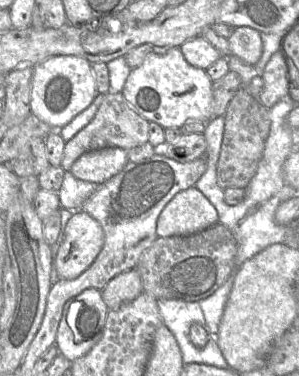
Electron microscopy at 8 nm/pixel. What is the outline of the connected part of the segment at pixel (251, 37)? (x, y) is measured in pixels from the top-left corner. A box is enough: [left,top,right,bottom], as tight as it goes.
[228,27,262,64]

